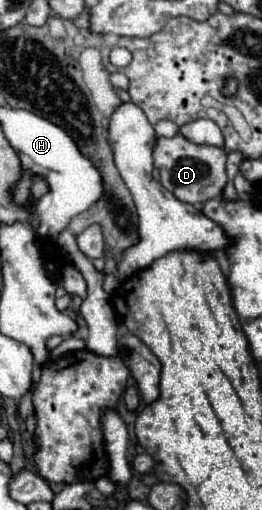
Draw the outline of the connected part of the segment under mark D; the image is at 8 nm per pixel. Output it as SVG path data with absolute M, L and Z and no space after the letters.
M175 135L171 139L159 137L153 157L155 157L155 167L161 171L161 185L183 203L197 205L215 199L223 193L227 185L227 173L225 173L227 153L223 149L209 145L195 145L185 137Z

